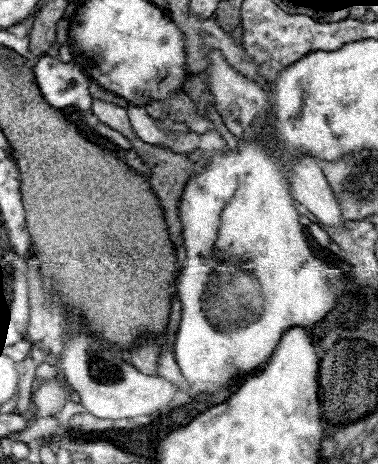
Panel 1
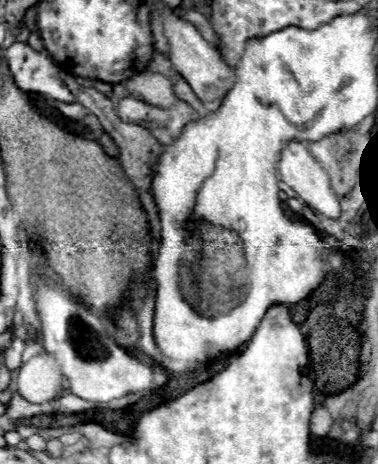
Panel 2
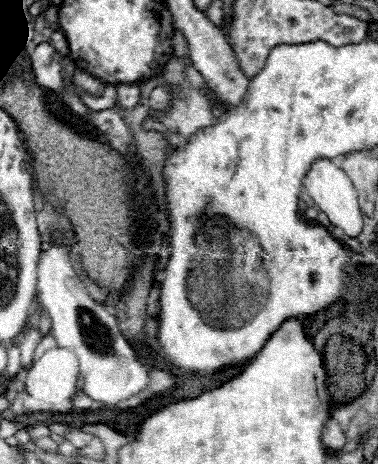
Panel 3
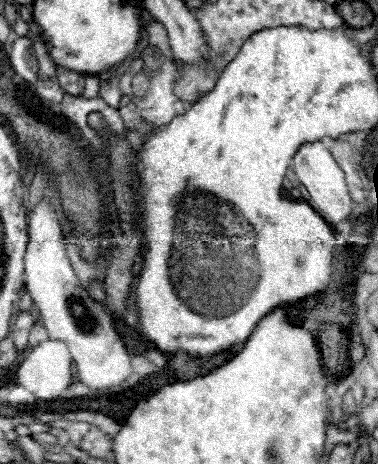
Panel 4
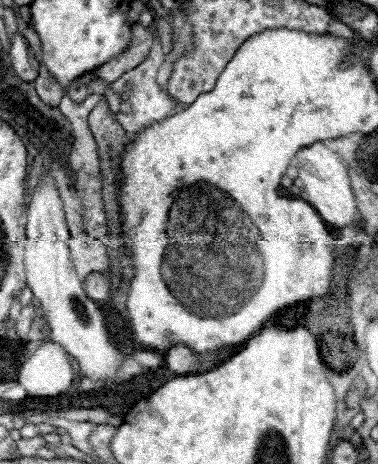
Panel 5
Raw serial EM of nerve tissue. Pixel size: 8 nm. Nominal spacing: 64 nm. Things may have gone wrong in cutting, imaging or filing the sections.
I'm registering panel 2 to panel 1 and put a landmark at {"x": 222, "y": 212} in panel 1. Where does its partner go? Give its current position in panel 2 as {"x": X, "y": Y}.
{"x": 202, "y": 191}

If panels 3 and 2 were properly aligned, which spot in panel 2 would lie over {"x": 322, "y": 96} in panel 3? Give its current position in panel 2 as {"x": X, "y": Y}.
{"x": 297, "y": 84}

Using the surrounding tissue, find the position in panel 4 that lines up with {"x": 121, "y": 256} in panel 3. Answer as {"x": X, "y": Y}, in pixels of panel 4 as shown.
{"x": 108, "y": 246}

